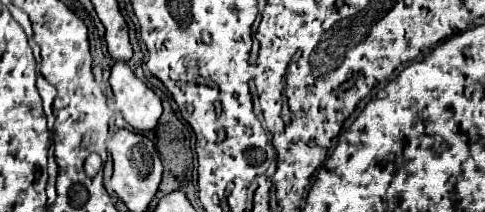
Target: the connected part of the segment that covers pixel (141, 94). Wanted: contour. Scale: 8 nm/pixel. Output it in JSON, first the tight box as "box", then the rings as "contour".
{"box":[104,61,162,131],"contour":[[[116,61],[116,63],[114,63],[114,67],[112,67],[112,73],[110,73],[109,84],[113,93],[113,97],[112,99],[107,100],[108,97],[104,95],[106,97],[106,109],[108,109],[109,117],[119,117],[119,115],[124,115],[124,119],[126,120],[126,122],[129,125],[132,125],[134,129],[138,129],[138,131],[150,131],[150,129],[154,129],[154,127],[156,127],[156,123],[158,123],[158,119],[160,119],[160,115],[162,115],[162,103],[160,103],[160,97],[158,97],[158,95],[156,95],[156,93],[154,93],[152,89],[148,89],[148,87],[146,87],[146,85],[144,85],[144,83],[142,83],[142,81],[140,81],[138,77],[136,77],[136,73],[132,71],[132,67],[130,67],[130,65],[126,63],[126,61]]]}

